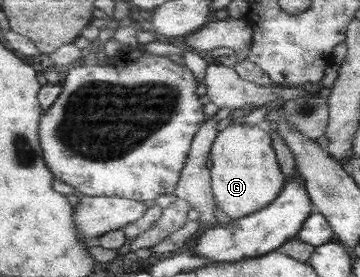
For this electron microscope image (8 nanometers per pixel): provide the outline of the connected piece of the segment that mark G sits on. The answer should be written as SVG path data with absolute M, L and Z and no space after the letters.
M231 124L217 136L212 150L212 177L218 206L233 220L246 218L276 202L288 176L275 152L274 139L261 125Z

